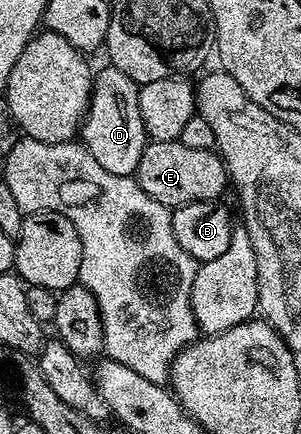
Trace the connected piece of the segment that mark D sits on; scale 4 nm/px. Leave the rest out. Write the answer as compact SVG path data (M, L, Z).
M105 66L93 78L93 93L89 95L89 109L85 111L85 119L81 122L80 143L107 170L107 174L133 176L139 166L139 158L143 158L143 150L147 143L143 118L139 114L138 84L127 74L117 68Z

